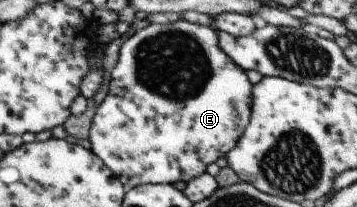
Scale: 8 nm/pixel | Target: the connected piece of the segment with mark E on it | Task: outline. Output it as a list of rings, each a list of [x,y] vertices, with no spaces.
[[[180,17],[169,24],[148,24],[138,30],[133,36],[120,46],[119,58],[109,81],[109,91],[104,100],[98,105],[96,115],[91,125],[91,148],[102,161],[106,162],[111,170],[125,184],[126,191],[142,184],[173,184],[184,181],[186,184],[202,175],[206,165],[214,163],[218,157],[230,151],[238,141],[240,134],[249,122],[249,109],[251,104],[251,83],[248,81],[246,71],[238,66],[222,51],[214,27],[198,25]]]

